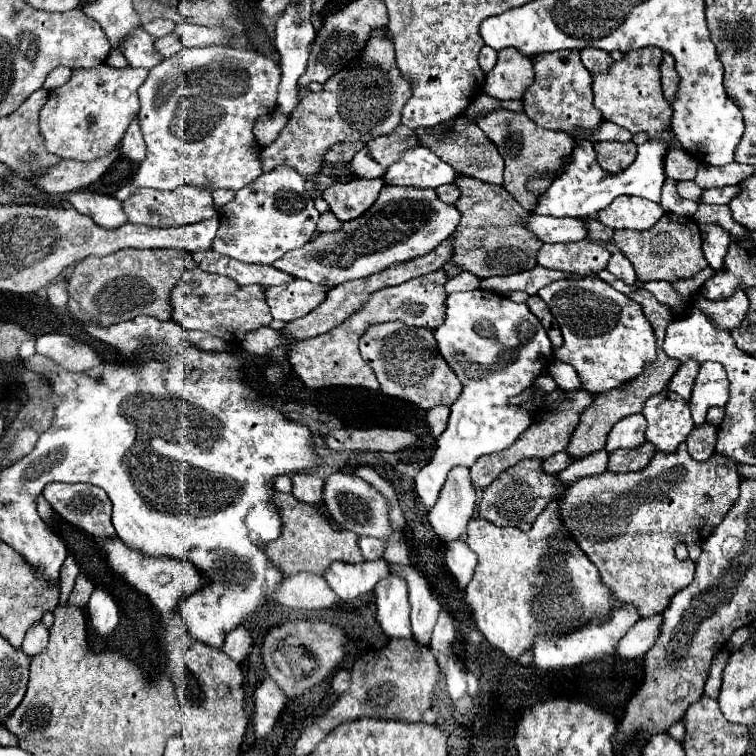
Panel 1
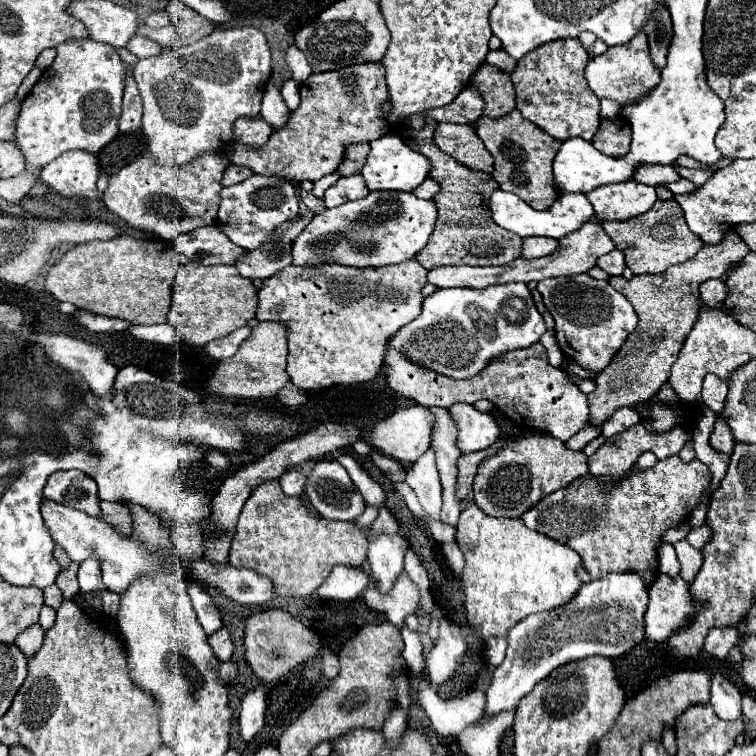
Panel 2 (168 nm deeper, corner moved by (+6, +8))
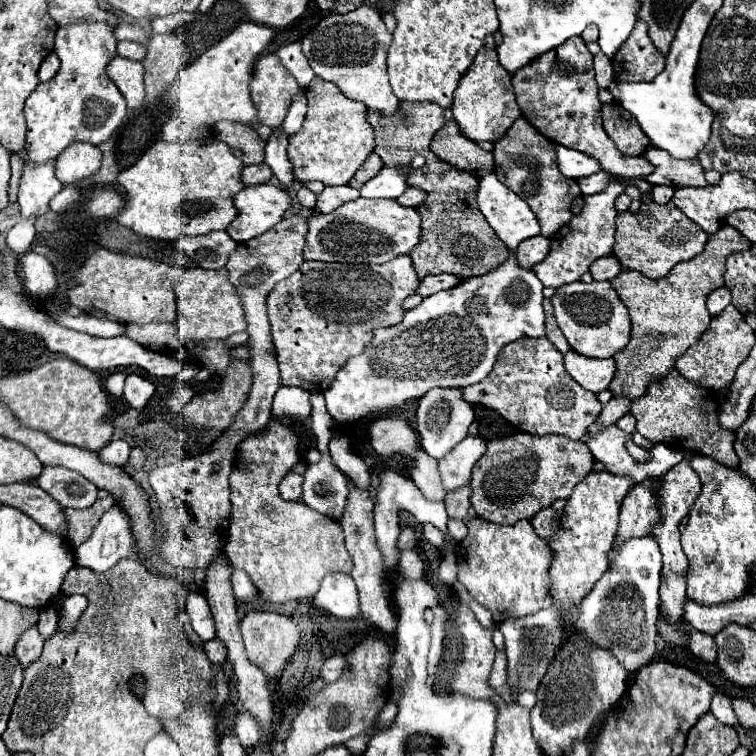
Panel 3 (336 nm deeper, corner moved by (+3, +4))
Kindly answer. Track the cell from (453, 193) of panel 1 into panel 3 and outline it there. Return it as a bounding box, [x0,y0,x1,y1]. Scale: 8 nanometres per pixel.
[397,187,427,207]

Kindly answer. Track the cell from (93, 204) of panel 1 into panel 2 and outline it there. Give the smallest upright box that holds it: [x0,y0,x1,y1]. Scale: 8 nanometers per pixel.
[40,149,100,199]

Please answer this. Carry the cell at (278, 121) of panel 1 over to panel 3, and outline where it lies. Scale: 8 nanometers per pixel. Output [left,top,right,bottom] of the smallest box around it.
[215,121,265,165]

